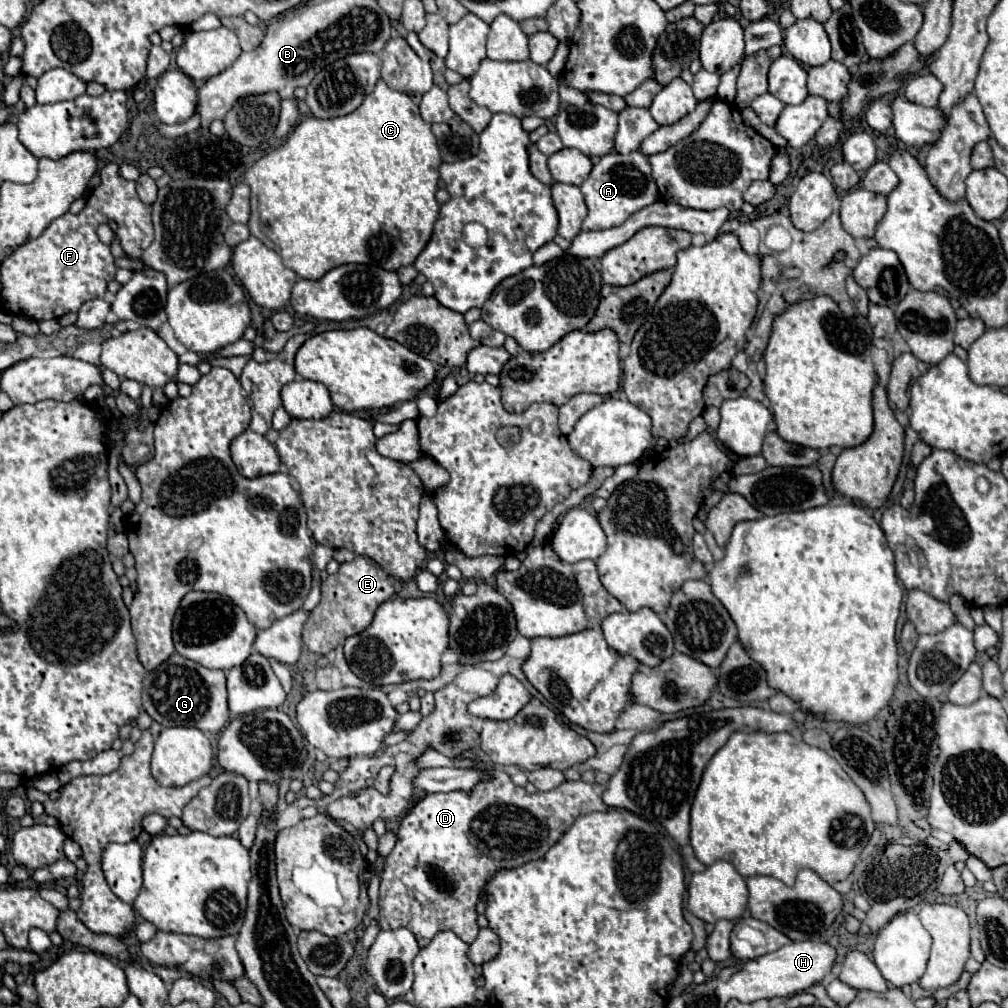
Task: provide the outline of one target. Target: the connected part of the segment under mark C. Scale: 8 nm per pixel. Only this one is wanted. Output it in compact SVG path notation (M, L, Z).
M383 80L377 82L375 90L365 96L363 104L347 114L347 116L339 116L339 118L315 118L309 116L305 120L301 120L291 134L287 136L287 140L275 148L273 152L265 154L263 158L259 158L247 172L243 182L249 184L250 208L251 214L248 222L250 234L257 237L267 247L273 248L279 252L279 256L283 258L283 264L287 268L291 268L293 272L297 272L297 276L305 278L305 280L321 280L323 274L327 274L331 268L337 268L341 264L379 264L385 270L399 270L401 266L409 266L415 262L415 258L419 256L419 252L425 248L425 244L431 238L431 230L433 230L433 222L437 220L439 214L439 204L435 200L435 192L437 192L437 180L439 180L439 172L437 168L441 166L441 154L439 154L439 146L433 132L431 124L421 120L419 108L411 102L411 98L405 92L397 92L391 90Z

